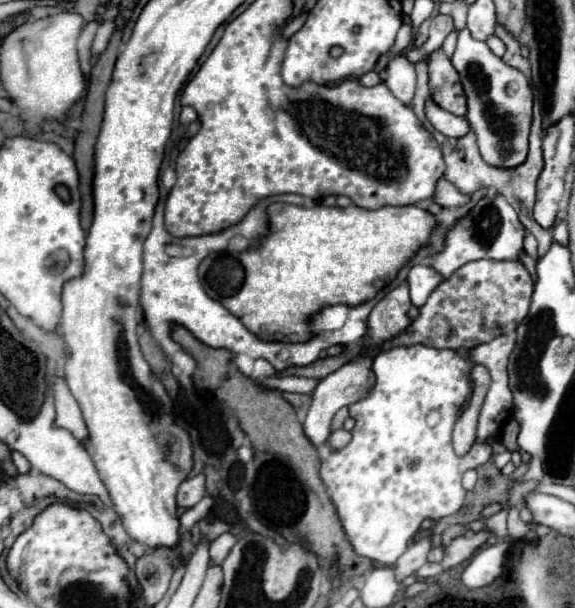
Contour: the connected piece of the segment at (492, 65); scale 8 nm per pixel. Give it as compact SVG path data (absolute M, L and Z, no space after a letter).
M469 29L459 31L457 47L453 53L453 67L461 75L467 95L467 121L477 135L483 159L497 167L517 167L527 157L527 137L531 125L533 91L525 75L491 53L487 43L471 37Z

